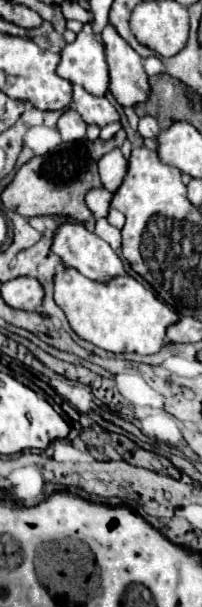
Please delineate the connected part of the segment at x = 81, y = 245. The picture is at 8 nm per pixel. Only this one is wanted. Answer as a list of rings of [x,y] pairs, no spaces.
[[[82,223],[60,225],[56,231],[56,237],[54,237],[54,243],[52,243],[52,251],[64,261],[66,267],[74,267],[84,277],[100,281],[100,283],[110,283],[112,279],[116,279],[120,275],[128,275],[126,267],[124,267],[122,259],[116,255],[116,251],[104,239],[100,239],[96,233],[88,231]]]

